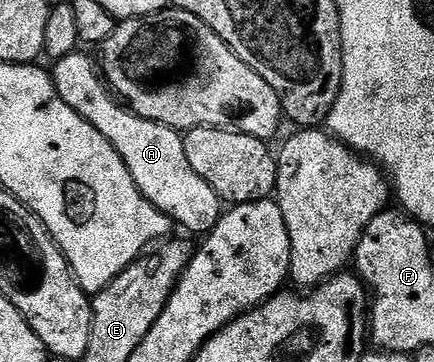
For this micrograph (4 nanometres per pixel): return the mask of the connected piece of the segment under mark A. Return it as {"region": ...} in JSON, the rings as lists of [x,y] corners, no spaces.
{"region":[[[79,51],[53,62],[52,76],[60,99],[64,99],[76,115],[92,123],[92,127],[96,127],[96,131],[116,147],[120,159],[124,159],[124,167],[128,167],[128,175],[132,175],[132,183],[136,183],[140,195],[144,195],[152,207],[168,215],[175,226],[183,225],[190,233],[211,233],[223,215],[224,203],[216,191],[212,191],[196,171],[192,171],[188,155],[184,155],[183,134],[177,129],[138,117],[119,104],[104,84],[95,58],[93,61],[85,52]]]}

